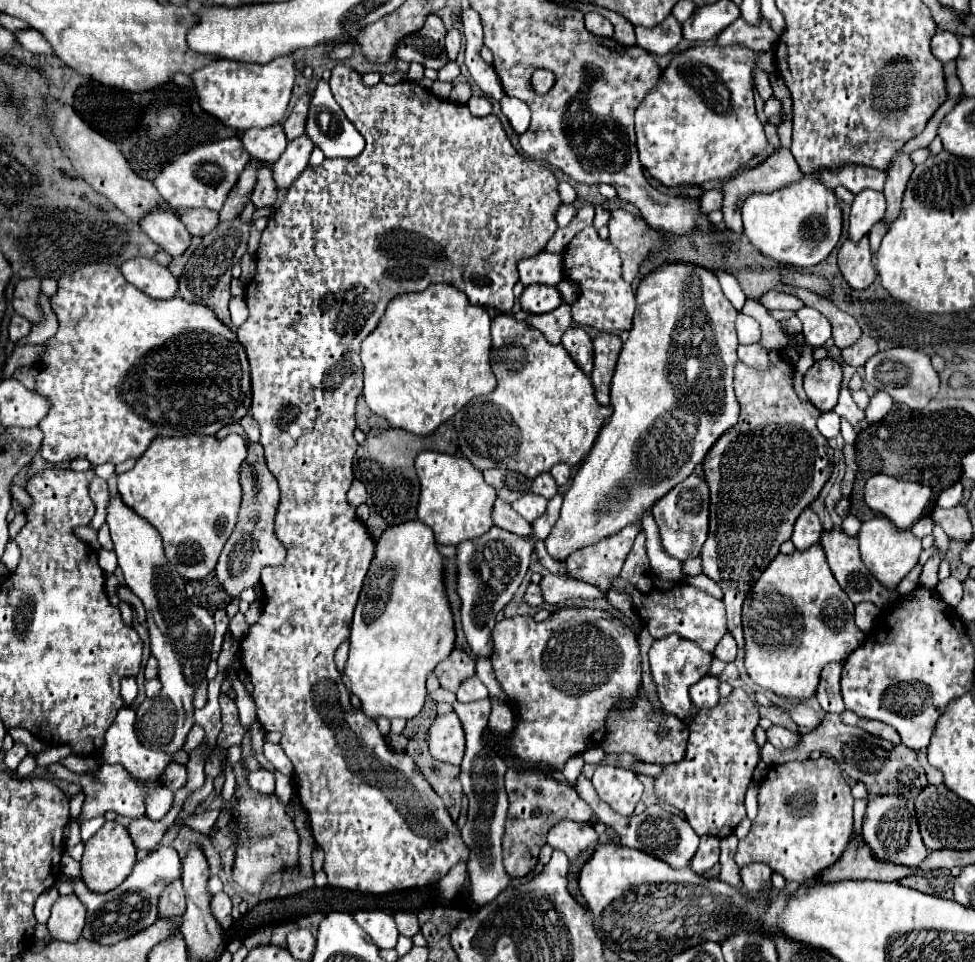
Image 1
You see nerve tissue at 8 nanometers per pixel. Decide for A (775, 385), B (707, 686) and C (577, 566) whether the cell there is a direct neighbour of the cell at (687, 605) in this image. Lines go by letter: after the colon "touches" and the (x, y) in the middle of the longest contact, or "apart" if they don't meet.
A: touches (725, 614)
B: apart
C: touches (625, 559)

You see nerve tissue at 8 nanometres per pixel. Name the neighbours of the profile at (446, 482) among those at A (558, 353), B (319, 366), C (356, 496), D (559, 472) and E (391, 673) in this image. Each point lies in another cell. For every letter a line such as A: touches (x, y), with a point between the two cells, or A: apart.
A: touches (472, 464)
B: apart
C: apart
D: apart
E: touches (429, 528)

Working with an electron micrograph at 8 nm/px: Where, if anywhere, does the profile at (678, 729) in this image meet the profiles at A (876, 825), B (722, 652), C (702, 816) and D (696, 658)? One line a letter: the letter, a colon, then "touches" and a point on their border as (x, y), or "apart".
A: apart
B: apart
C: touches (685, 748)
D: touches (671, 714)

